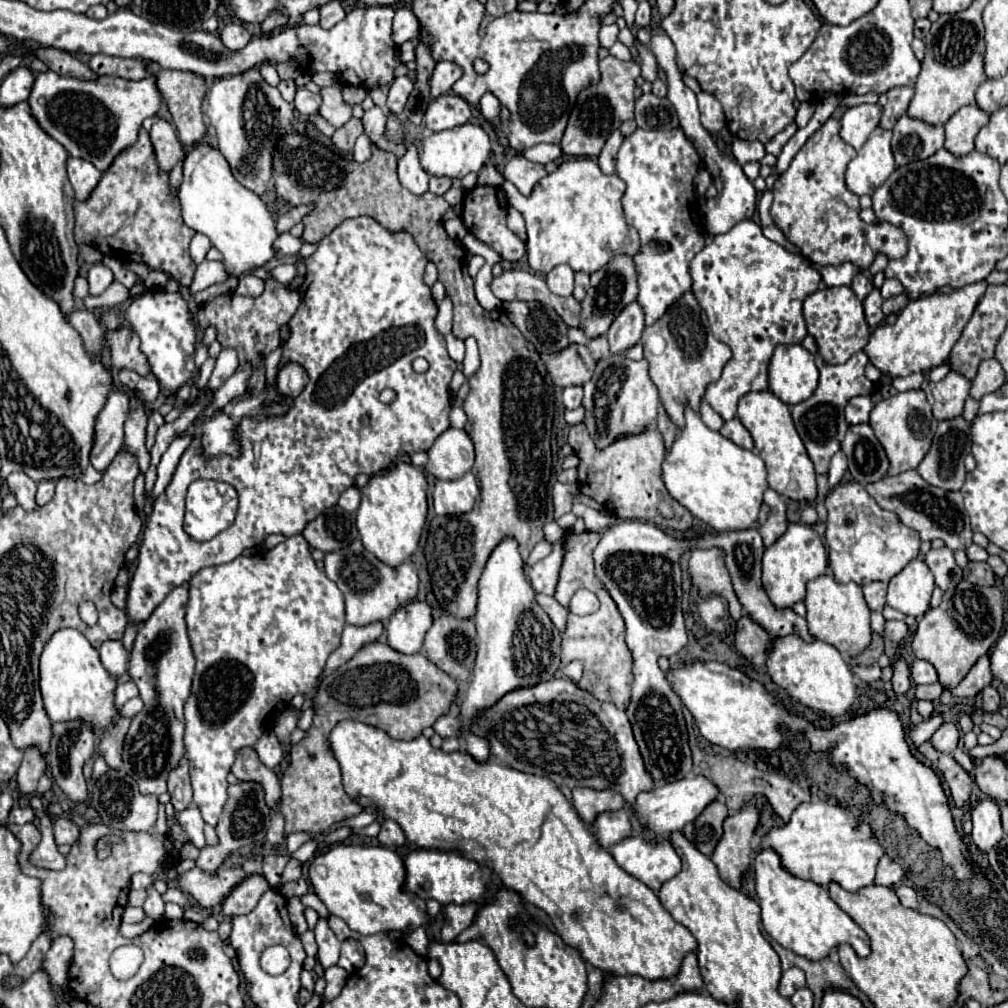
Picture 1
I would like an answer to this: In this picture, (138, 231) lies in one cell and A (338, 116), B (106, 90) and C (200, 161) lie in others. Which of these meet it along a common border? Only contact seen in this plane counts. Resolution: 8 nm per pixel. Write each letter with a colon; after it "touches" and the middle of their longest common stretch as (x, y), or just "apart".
A: apart
B: touches (122, 151)
C: touches (181, 215)

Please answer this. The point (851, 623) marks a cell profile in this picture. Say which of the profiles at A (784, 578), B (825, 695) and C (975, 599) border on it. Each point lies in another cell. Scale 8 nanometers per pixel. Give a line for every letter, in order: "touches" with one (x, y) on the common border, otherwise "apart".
A: touches (812, 579)
B: touches (834, 646)
C: apart

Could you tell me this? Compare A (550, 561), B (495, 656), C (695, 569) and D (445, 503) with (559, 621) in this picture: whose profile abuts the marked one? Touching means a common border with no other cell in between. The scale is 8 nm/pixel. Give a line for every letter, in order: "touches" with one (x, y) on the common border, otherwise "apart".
A: touches (545, 593)
B: touches (546, 613)
C: apart
D: apart

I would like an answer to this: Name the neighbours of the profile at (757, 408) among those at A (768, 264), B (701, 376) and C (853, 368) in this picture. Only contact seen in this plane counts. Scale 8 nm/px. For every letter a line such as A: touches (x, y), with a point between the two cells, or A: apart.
A: touches (744, 395)
B: apart
C: touches (803, 441)

